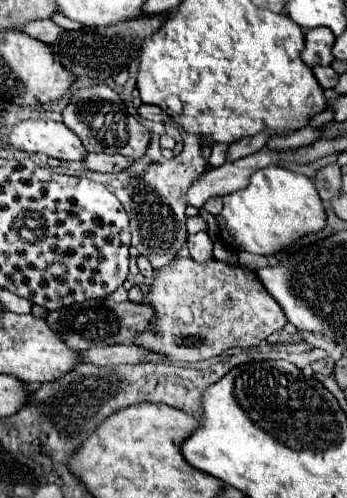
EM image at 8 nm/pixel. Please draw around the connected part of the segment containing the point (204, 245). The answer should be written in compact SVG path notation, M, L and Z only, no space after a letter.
M198 232L188 236L188 250L192 258L198 258L200 262L204 262L204 258L212 258L212 240L208 238L206 232Z

